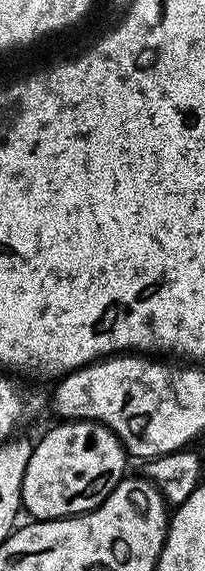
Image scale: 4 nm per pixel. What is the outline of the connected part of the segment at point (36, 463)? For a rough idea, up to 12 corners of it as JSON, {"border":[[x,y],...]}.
{"border":[[61,421],[21,484],[38,521],[97,509],[126,476],[98,421]]}

